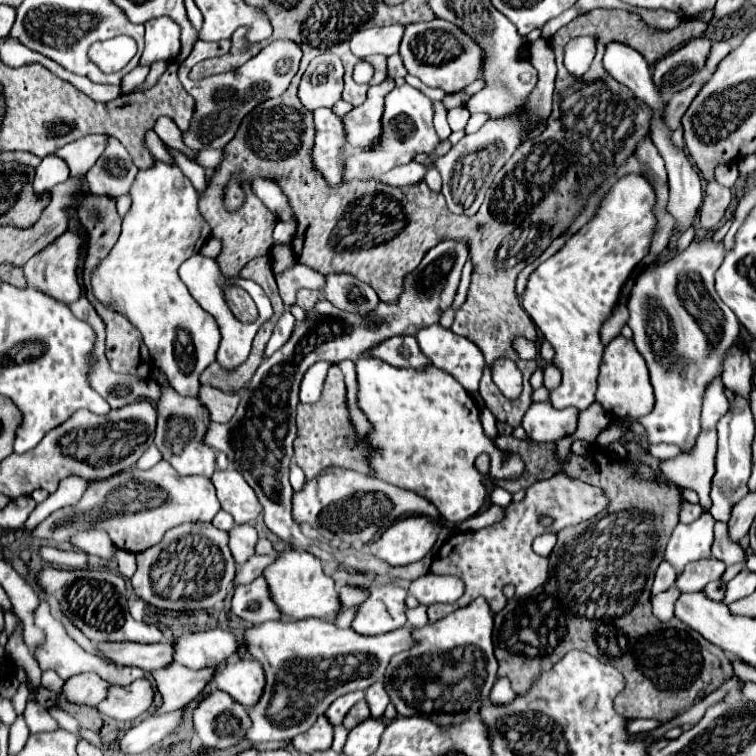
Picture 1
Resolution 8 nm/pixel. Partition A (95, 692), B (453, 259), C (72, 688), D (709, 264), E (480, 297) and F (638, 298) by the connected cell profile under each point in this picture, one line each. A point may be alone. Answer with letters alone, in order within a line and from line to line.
A C
B
D F
E

